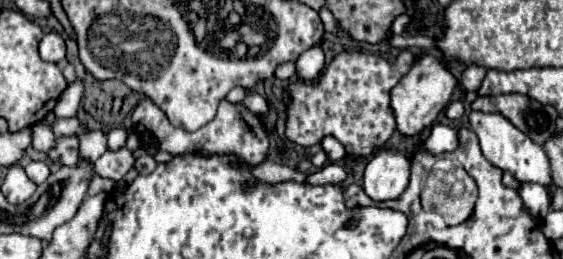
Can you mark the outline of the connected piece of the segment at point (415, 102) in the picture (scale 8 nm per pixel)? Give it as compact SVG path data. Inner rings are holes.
M425 54L421 62L415 64L401 81L391 90L391 104L397 116L397 130L405 136L417 136L425 128L433 124L437 114L449 104L453 92L457 88L457 78L433 56Z

